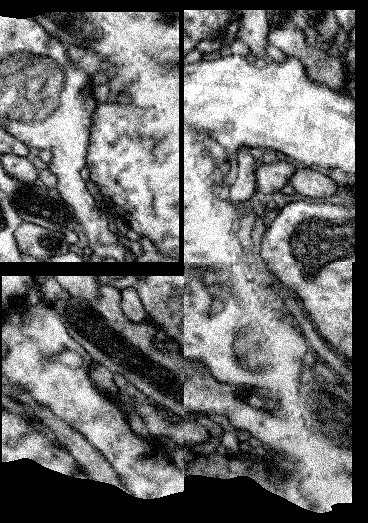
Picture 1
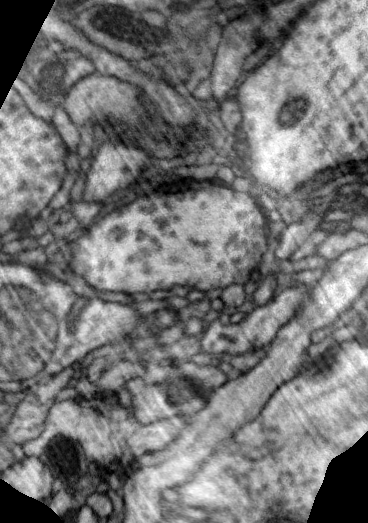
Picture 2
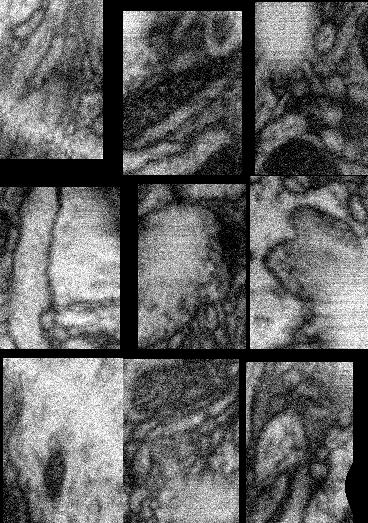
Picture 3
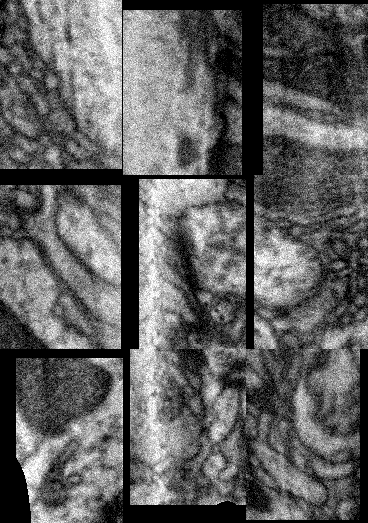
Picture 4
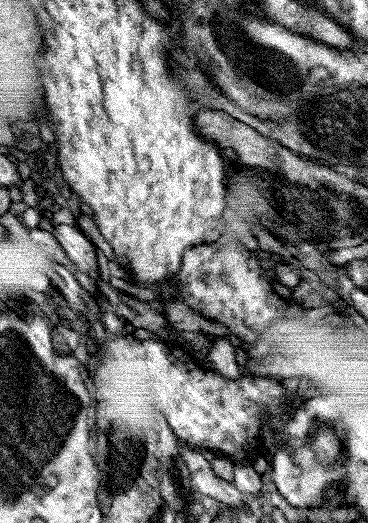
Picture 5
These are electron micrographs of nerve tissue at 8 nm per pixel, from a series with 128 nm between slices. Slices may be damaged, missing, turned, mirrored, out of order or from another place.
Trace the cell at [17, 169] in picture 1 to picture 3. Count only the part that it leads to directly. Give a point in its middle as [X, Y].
[325, 39]

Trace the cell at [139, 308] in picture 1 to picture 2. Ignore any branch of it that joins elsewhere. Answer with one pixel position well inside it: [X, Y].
[265, 291]

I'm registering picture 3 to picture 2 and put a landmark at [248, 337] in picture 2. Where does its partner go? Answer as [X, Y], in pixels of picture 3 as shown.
[252, 501]

